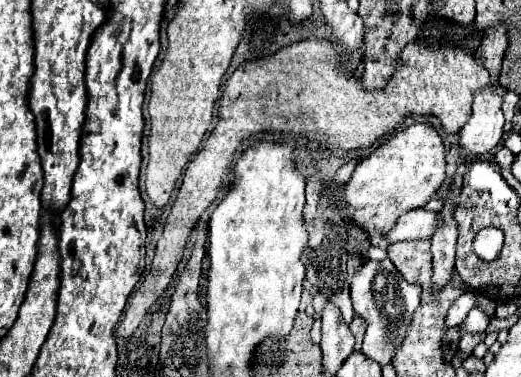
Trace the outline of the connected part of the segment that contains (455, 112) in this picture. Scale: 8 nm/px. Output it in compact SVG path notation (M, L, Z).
M318 38L288 44L280 52L276 52L268 58L258 58L256 62L246 62L244 66L240 66L224 84L222 98L218 102L218 124L212 130L212 134L208 136L204 148L190 160L190 164L184 172L182 186L178 190L178 198L166 220L164 234L160 236L160 240L156 244L152 270L148 272L148 276L144 278L140 288L132 294L132 298L128 300L128 304L120 316L120 322L116 326L116 336L124 336L124 338L132 336L132 332L138 328L138 324L142 322L148 308L166 292L178 264L184 258L186 242L188 242L192 228L196 226L196 222L200 220L204 210L218 198L218 192L230 184L234 160L236 160L236 154L240 152L238 148L244 142L254 140L258 134L286 132L286 134L306 140L306 148L310 150L308 160L312 162L312 160L318 160L316 156L336 156L338 158L350 150L370 148L382 136L394 132L402 124L402 120L406 120L408 116L436 116L446 134L456 134L462 130L462 126L468 122L468 118L472 114L470 108L472 108L474 94L484 90L484 86L488 86L488 82L490 82L488 70L484 70L484 66L478 64L476 58L468 50L446 48L446 46L428 48L420 42L408 44L402 50L400 70L388 80L384 90L376 90L376 92L368 92L364 88L362 80L354 78L354 74L350 74L344 68L344 64L338 60L336 52L332 50L332 42L318 40Z

